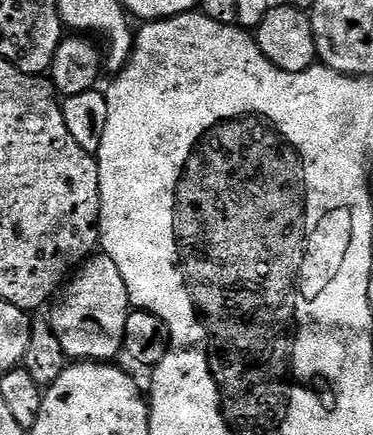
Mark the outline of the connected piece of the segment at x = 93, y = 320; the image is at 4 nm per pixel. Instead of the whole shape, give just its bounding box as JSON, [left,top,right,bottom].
[49,253,133,363]

